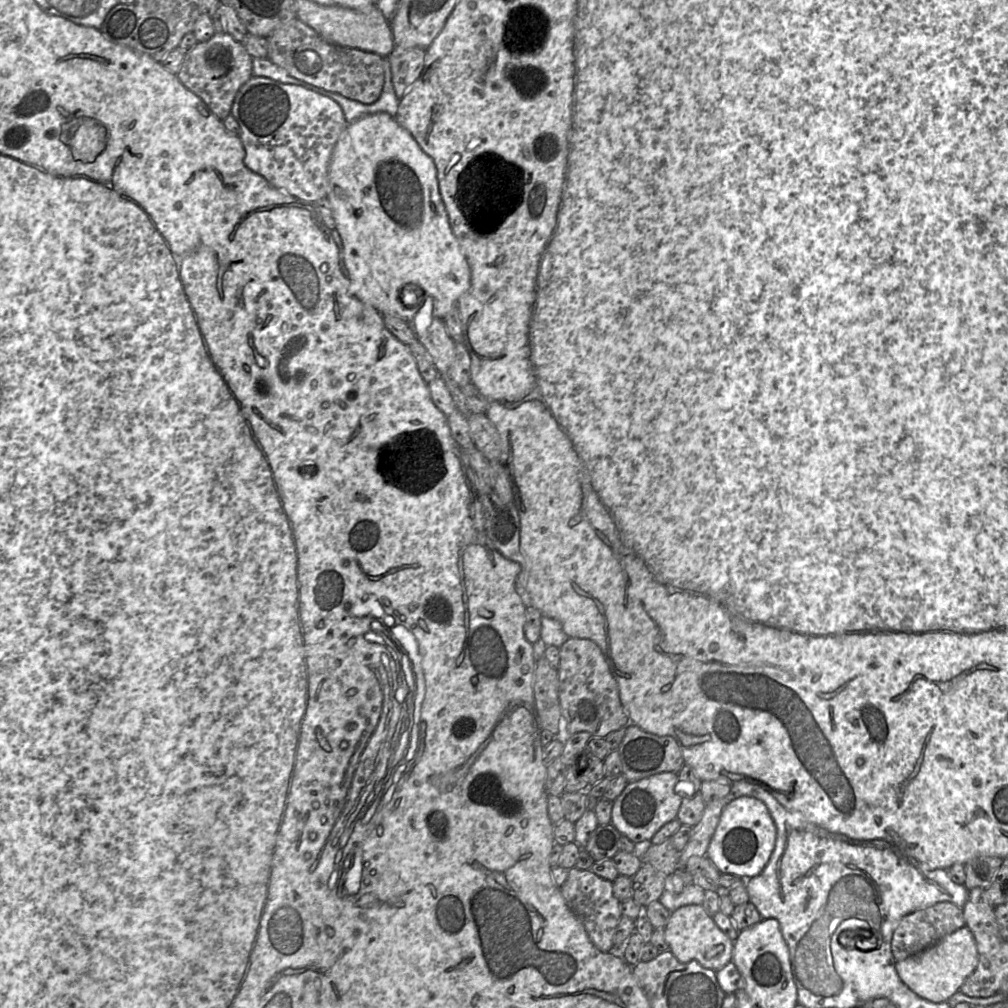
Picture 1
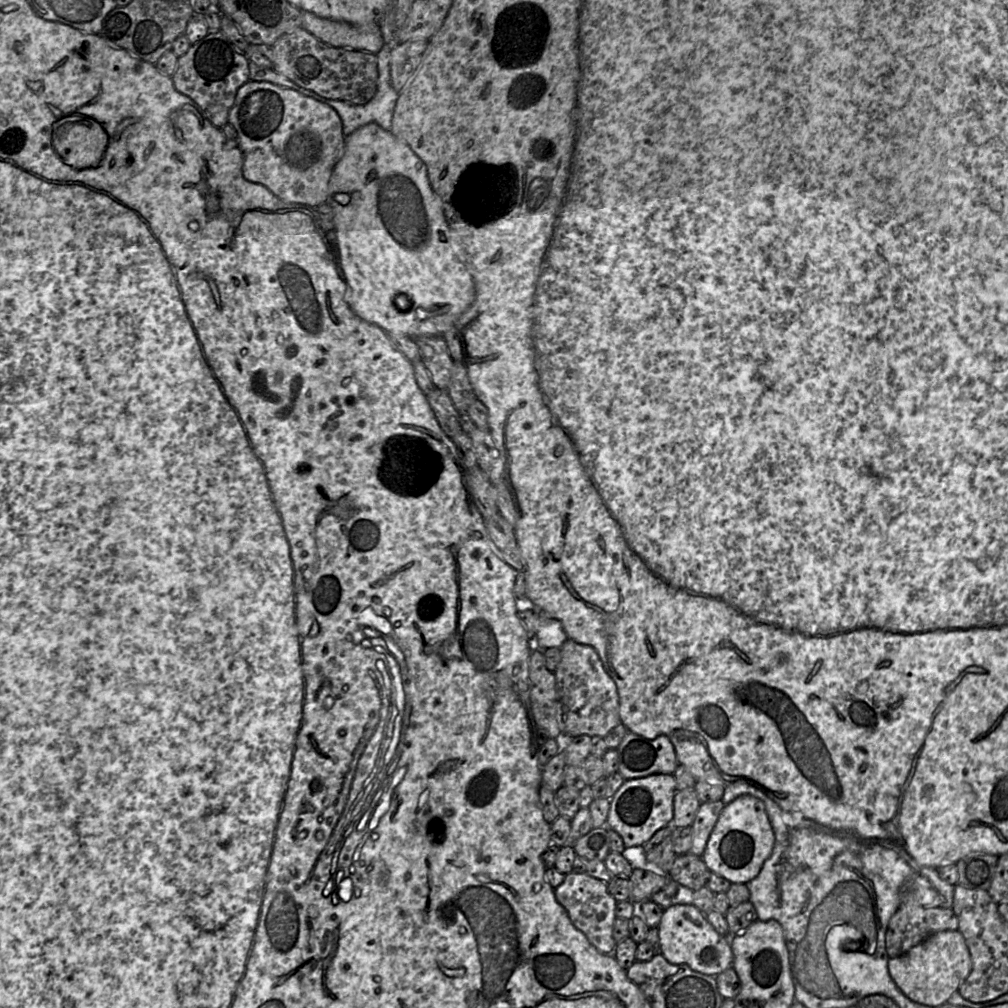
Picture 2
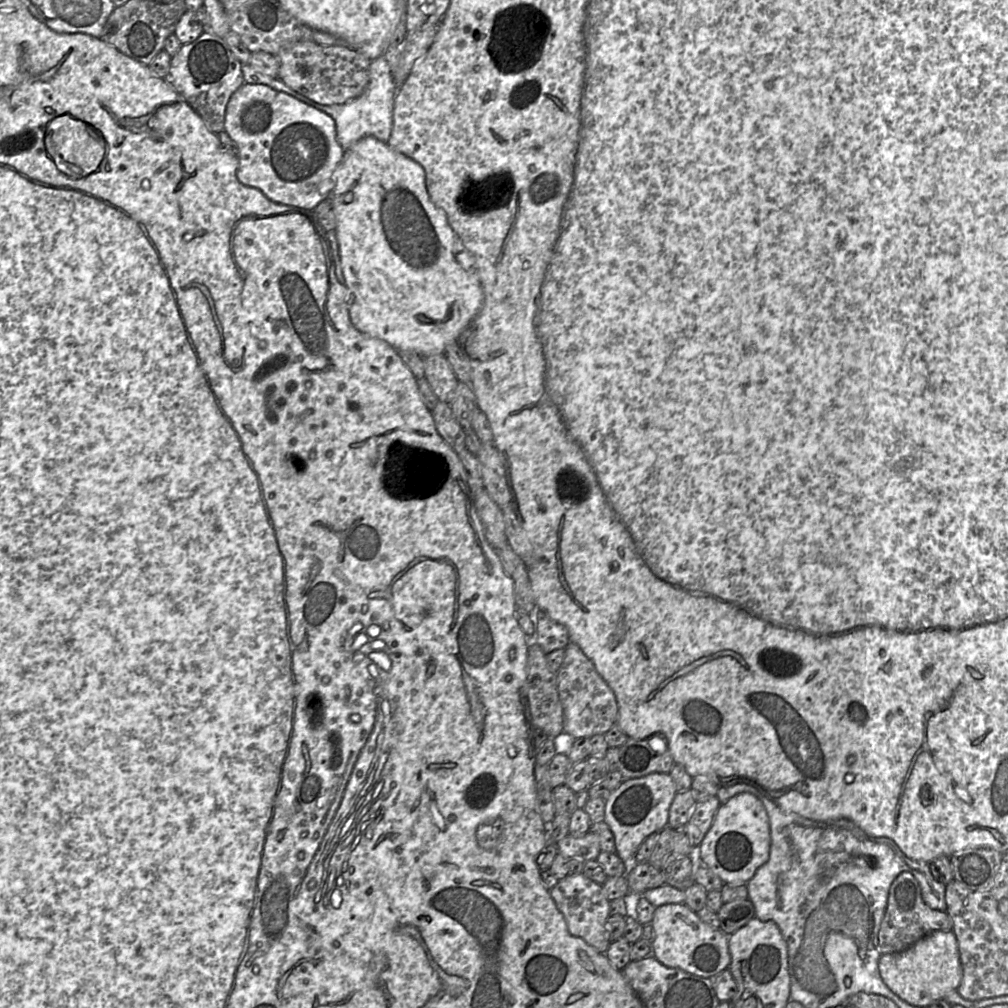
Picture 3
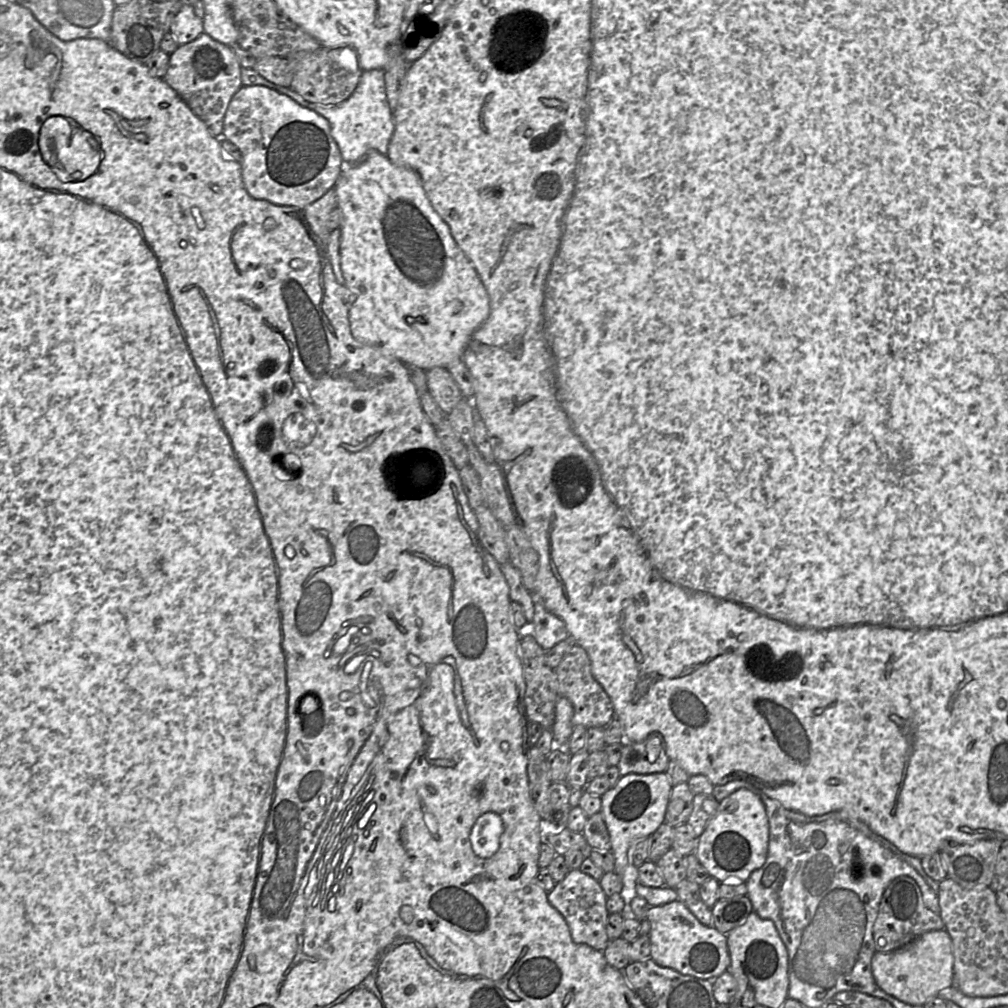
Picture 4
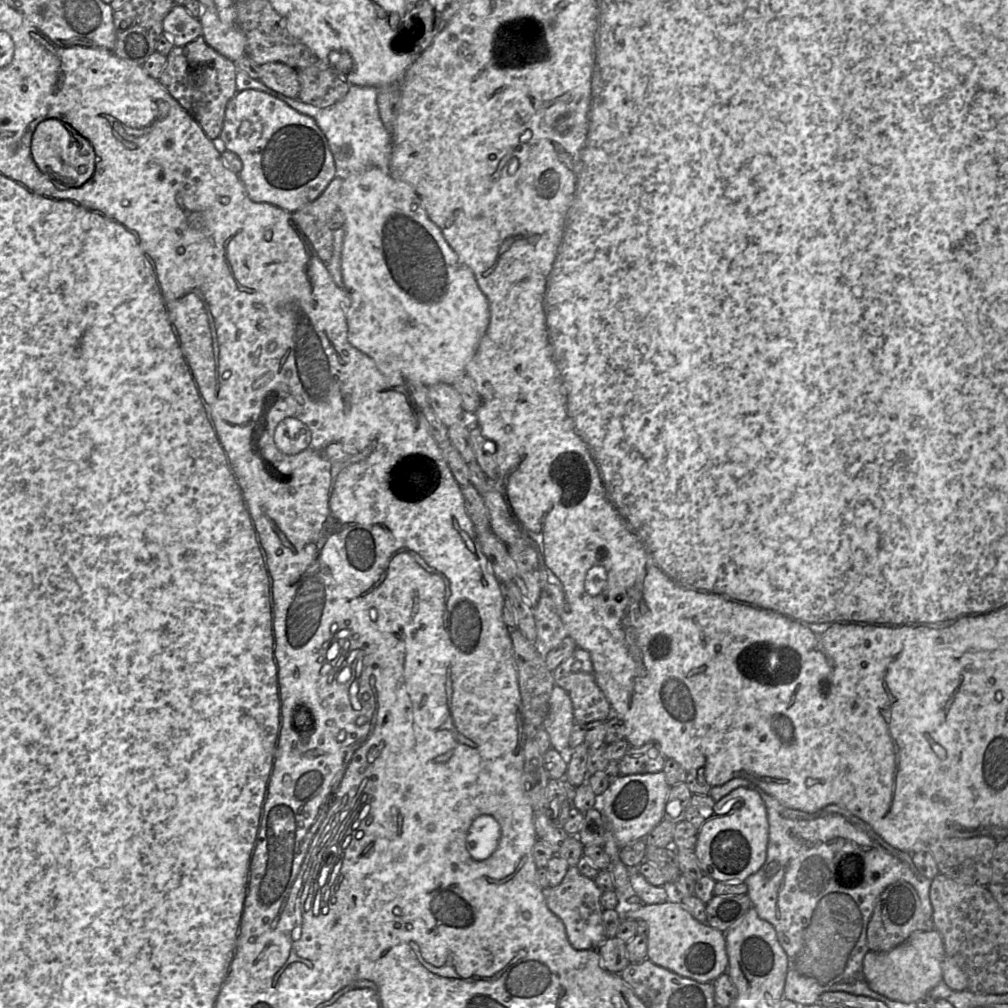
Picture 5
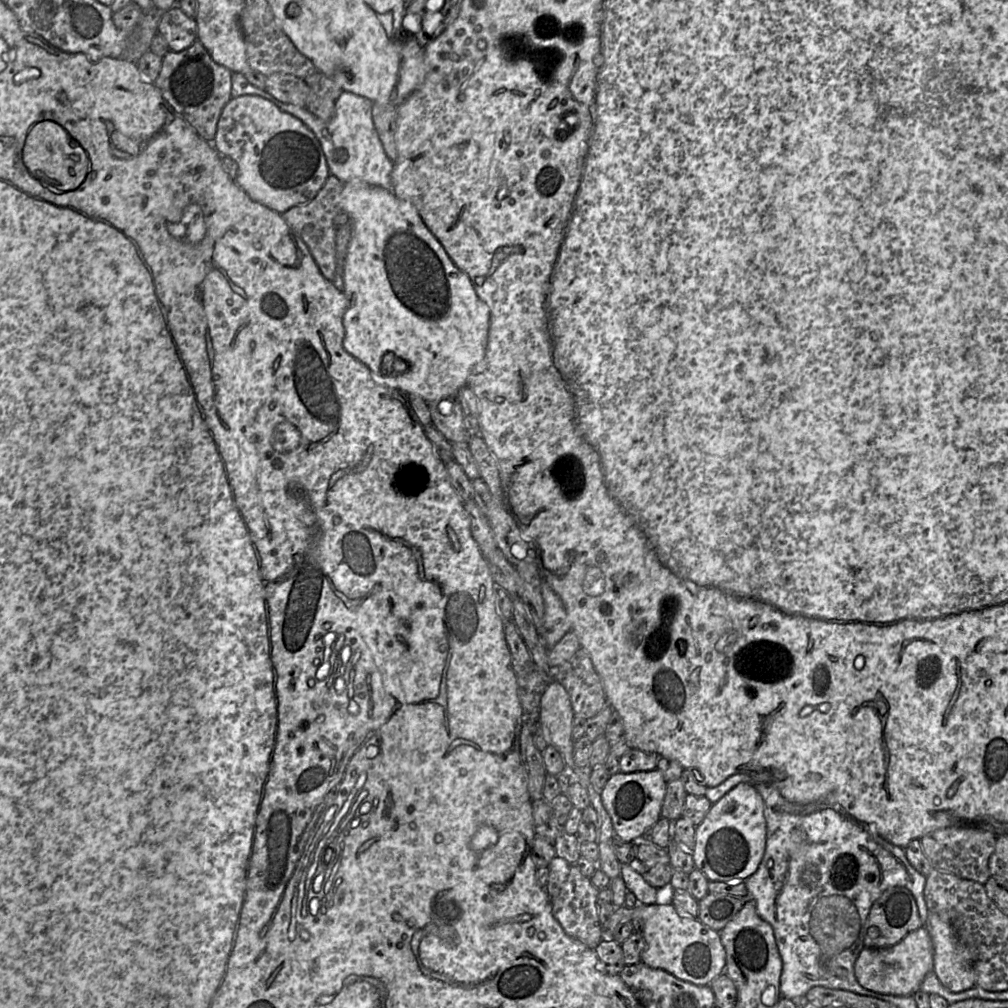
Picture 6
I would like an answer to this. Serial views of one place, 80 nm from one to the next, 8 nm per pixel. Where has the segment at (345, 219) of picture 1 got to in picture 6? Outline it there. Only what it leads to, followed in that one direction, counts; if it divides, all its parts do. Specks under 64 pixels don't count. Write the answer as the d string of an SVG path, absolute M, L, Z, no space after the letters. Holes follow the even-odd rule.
M360 181L343 183L341 209L347 213L348 223L352 228L343 272L343 293L346 298L343 319L344 350L365 366L379 385L399 390L406 395L418 395L426 401L444 397L456 397L457 399L460 388L468 386L469 379L482 366L486 356L491 327L491 311L488 304L477 294L469 276L454 263L417 209L410 202L396 197L391 189L371 186Z

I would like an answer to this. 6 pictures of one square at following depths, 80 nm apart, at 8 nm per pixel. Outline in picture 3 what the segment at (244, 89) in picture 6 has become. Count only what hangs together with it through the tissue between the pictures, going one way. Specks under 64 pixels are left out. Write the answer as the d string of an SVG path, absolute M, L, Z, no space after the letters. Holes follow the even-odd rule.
M384 55L371 61L369 67L369 82L363 93L357 98L343 104L323 105L314 102L287 86L280 78L273 78L257 72L250 64L242 64L242 73L244 82L248 84L267 85L277 91L289 94L299 101L331 116L335 121L338 142L344 150L366 136L373 136L385 143L387 143L390 138L393 127L394 104L398 85L392 76L390 66Z

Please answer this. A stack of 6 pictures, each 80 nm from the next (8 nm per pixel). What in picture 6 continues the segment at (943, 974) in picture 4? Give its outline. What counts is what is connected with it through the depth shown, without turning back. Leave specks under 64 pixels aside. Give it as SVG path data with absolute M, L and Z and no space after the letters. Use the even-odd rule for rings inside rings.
M925 927L908 933L897 944L887 948L866 948L860 952L854 965L859 984L871 991L895 996L913 996L927 975L933 971L934 948Z

